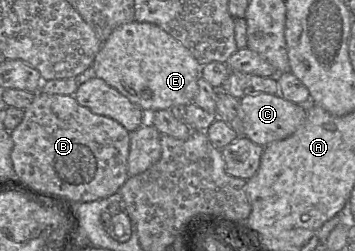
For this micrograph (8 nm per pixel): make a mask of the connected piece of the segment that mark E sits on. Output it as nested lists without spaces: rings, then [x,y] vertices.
[[[136,20],[112,32],[102,43],[92,67],[97,78],[104,80],[148,114],[192,103],[198,94],[198,78],[202,69],[192,53],[165,30],[155,24]]]

